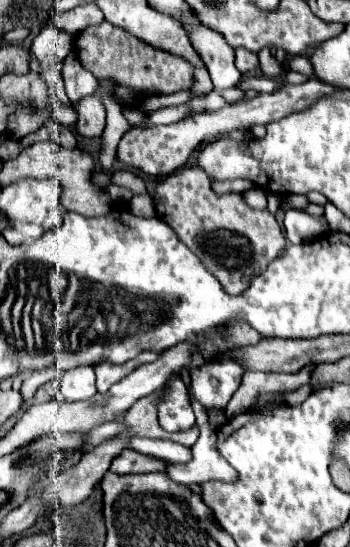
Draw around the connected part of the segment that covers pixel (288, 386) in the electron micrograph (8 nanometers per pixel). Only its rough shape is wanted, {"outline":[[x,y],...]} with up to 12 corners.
{"outline":[[314,366],[296,374],[246,372],[226,416],[238,416],[262,394],[308,384]]}

